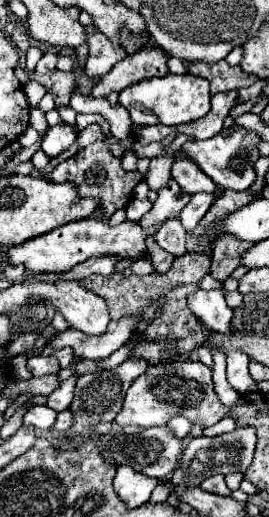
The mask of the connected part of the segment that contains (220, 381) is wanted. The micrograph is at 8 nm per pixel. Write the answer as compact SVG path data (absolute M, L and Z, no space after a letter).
M216 348L212 350L214 356L214 388L222 400L222 404L232 404L234 400L238 400L238 394L234 394L234 388L230 388L228 380L226 380L226 354L218 352Z

